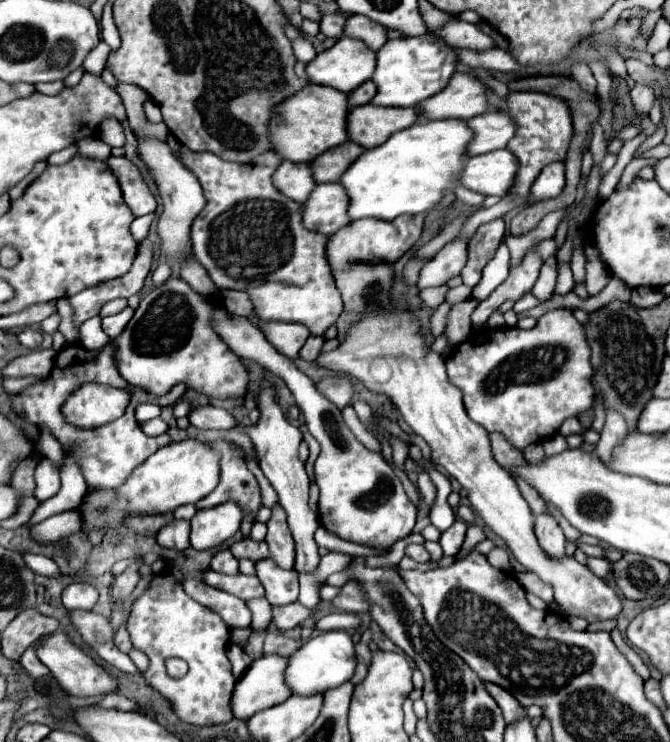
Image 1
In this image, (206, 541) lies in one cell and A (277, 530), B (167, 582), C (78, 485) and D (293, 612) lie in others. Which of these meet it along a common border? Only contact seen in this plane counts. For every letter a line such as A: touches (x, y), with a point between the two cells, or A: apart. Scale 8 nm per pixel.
A: apart
B: apart
C: apart
D: apart

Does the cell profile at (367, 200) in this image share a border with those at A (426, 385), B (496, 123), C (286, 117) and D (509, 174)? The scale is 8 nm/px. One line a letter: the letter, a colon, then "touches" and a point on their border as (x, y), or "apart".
A: apart
B: touches (472, 138)
C: apart
D: touches (462, 170)

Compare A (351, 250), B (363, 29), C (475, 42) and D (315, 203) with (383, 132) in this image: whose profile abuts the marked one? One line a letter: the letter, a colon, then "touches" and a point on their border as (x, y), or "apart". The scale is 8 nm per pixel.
A: apart
B: apart
C: apart
D: apart

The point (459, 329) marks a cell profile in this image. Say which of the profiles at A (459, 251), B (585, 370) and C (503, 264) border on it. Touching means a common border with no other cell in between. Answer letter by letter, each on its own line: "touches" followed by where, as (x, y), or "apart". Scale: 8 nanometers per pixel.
A: apart
B: touches (464, 340)
C: touches (476, 297)

